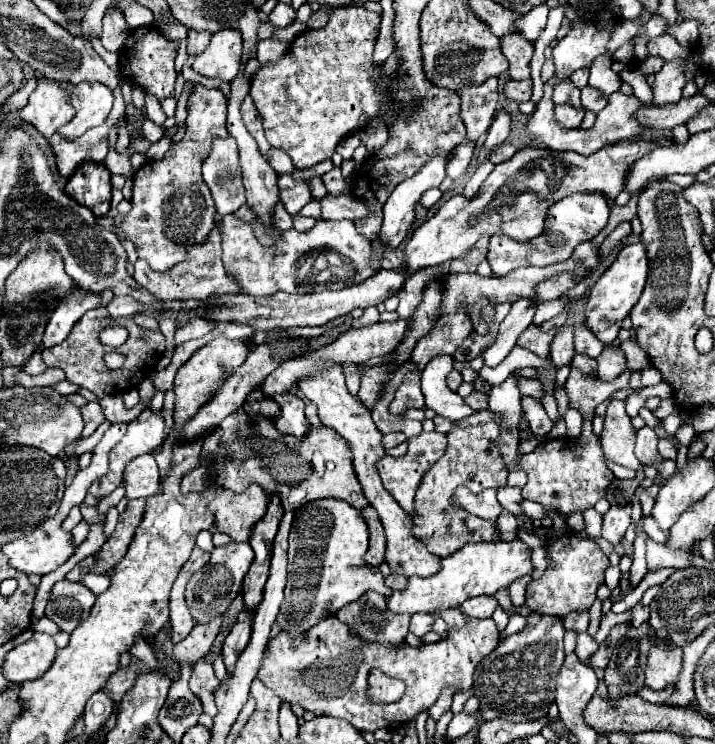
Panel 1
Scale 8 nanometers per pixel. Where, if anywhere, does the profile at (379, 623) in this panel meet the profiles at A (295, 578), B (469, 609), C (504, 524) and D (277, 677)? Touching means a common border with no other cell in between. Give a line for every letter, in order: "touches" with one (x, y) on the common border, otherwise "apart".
A: touches (359, 597)
B: apart
C: apart
D: touches (365, 640)

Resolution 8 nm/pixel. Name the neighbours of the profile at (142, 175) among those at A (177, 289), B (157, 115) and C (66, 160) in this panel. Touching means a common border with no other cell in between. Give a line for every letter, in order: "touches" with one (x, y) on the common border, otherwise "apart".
A: touches (178, 263)
B: apart
C: apart

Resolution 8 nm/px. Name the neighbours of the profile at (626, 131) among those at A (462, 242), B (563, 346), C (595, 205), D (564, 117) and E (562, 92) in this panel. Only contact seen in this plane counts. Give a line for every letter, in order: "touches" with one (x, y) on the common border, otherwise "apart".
A: touches (607, 146)
B: apart
C: apart
D: touches (560, 123)
E: touches (552, 94)

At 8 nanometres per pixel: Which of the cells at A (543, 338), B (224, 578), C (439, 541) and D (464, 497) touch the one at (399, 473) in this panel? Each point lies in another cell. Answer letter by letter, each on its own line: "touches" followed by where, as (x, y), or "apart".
A: apart
B: apart
C: touches (425, 473)
D: apart

